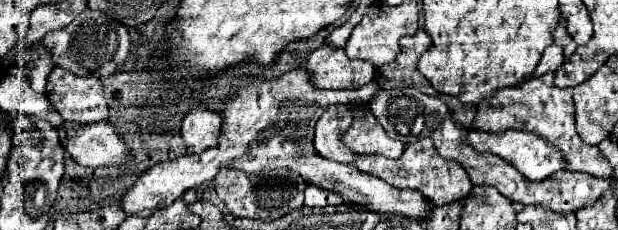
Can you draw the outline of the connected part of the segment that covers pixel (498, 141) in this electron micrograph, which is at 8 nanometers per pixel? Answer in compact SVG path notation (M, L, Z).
M469 129L469 143L477 149L477 151L483 151L483 153L493 153L493 155L499 155L503 157L505 161L509 161L513 167L517 167L527 179L531 181L543 181L547 177L551 177L553 173L565 169L565 161L563 161L563 153L547 143L541 135L537 133L529 133L529 131L505 131L505 133L473 133L473 129Z

